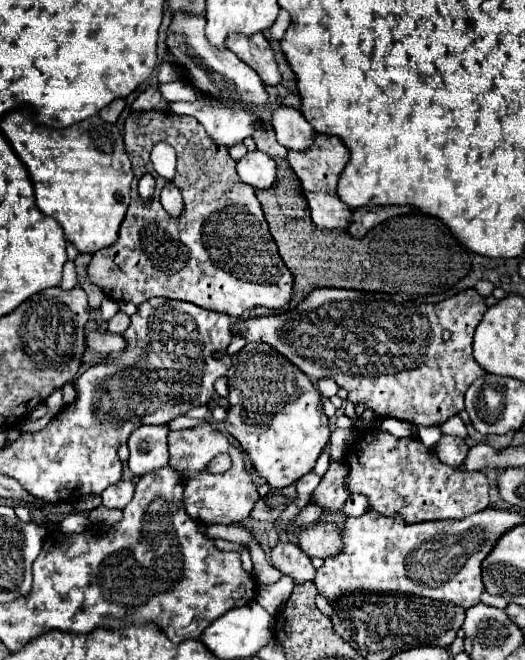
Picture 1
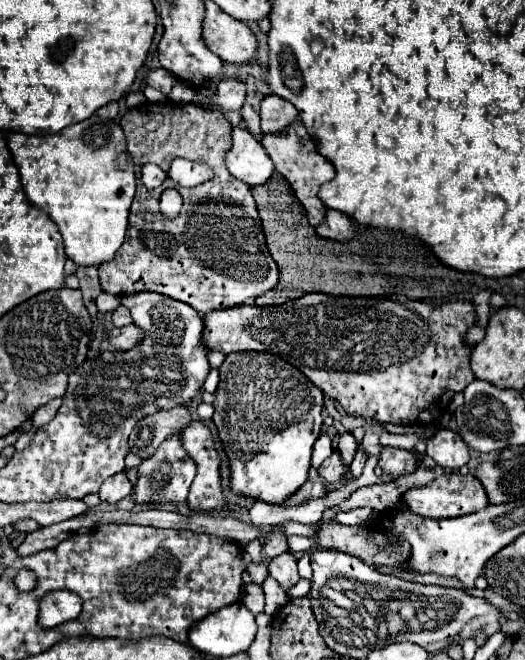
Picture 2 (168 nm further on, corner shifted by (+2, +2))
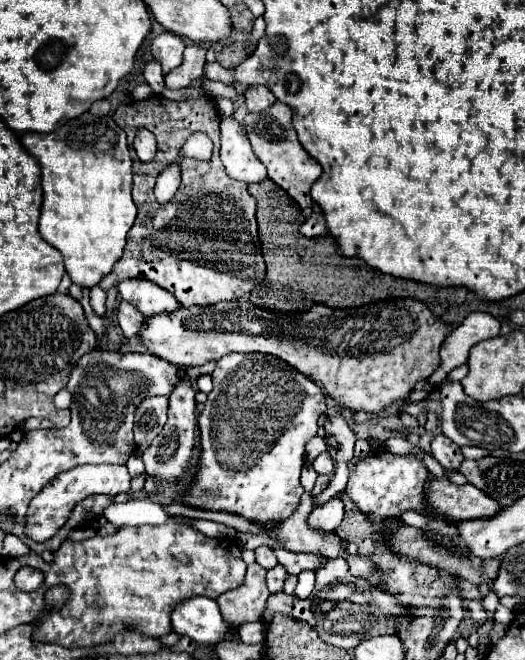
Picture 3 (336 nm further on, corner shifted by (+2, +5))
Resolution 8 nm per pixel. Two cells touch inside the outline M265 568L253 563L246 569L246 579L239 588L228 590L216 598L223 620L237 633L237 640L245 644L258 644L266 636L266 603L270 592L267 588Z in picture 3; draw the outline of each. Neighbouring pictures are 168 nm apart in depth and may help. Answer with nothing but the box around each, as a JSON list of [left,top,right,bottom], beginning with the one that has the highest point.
[[216,563,270,630],[237,623,266,644]]

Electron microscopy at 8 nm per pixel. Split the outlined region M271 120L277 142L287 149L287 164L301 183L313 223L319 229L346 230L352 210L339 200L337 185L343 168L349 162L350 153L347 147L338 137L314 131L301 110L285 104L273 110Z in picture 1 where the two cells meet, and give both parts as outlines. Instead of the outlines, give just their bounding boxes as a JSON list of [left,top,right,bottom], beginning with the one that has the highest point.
[[271,104,316,151],[287,133,352,230]]

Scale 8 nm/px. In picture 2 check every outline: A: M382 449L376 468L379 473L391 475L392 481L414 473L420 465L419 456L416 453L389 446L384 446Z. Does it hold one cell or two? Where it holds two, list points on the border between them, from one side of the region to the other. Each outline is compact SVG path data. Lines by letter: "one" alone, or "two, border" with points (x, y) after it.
A: one

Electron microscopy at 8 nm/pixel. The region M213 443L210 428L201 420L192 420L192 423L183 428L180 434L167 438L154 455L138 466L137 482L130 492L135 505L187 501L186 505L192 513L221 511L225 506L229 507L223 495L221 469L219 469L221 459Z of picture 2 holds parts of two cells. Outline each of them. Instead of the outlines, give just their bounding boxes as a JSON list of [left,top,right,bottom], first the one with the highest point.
[[180,420,229,512],[130,434,198,505]]

